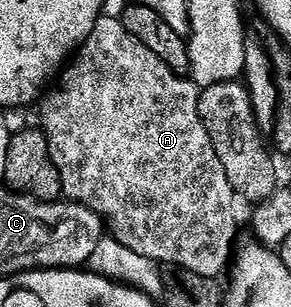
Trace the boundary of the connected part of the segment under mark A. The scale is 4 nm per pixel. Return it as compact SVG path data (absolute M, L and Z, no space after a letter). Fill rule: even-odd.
M101 17L94 25L88 40L80 46L80 50L76 52L71 62L63 68L58 82L47 92L38 123L46 141L49 142L50 157L53 158L54 165L61 174L63 194L71 202L80 203L86 209L98 213L104 220L107 230L118 241L122 241L126 249L134 249L134 253L142 253L142 257L150 257L155 263L161 265L190 269L190 273L216 279L223 271L225 274L229 270L234 259L234 248L237 246L236 203L238 204L238 196L230 185L230 177L226 177L226 169L222 169L222 161L218 161L218 153L210 141L210 133L206 133L206 125L200 116L200 92L201 88L197 87L191 78L174 74L166 65L162 65L162 61L158 61L158 57L154 57L154 53L150 53L150 49L146 49L146 45L142 45L142 41L130 37L130 33L126 33L121 20Z

